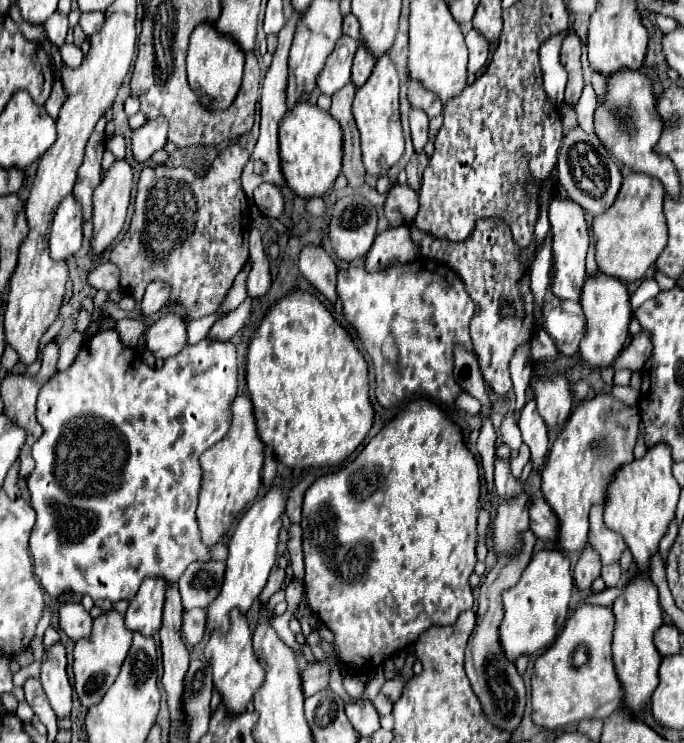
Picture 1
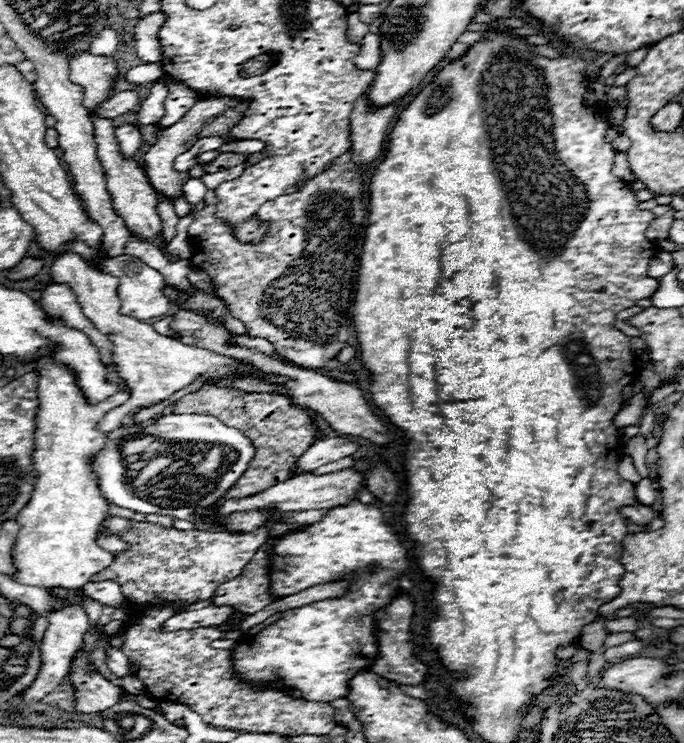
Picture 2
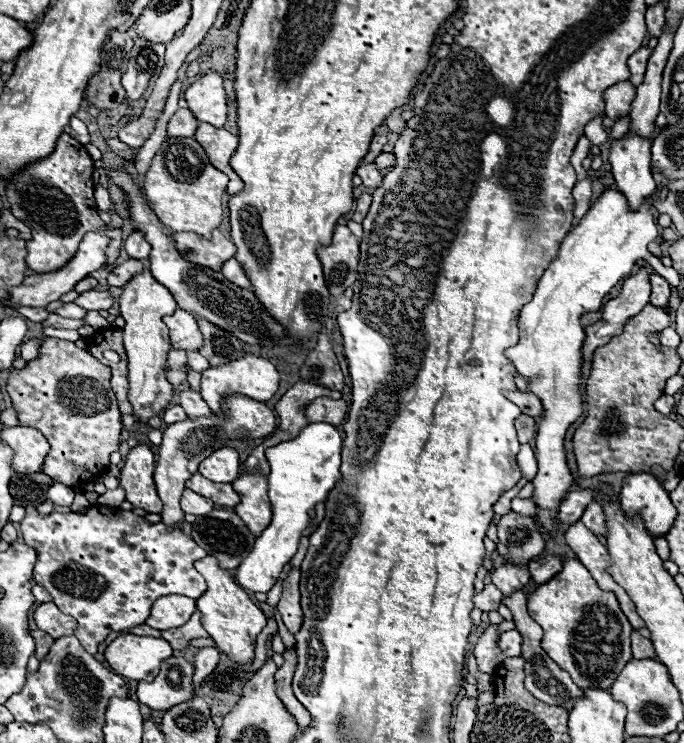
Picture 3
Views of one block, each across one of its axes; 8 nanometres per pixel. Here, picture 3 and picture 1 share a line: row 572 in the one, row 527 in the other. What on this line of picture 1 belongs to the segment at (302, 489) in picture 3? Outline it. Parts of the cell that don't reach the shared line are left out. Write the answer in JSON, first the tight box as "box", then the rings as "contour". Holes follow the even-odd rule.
{"box":[206,482,288,632],"contour":[[[284,482],[282,488],[270,488],[266,492],[266,496],[262,496],[260,500],[256,500],[238,520],[236,530],[228,542],[230,546],[230,554],[226,560],[226,574],[224,574],[224,584],[220,590],[220,596],[216,596],[208,608],[208,622],[206,628],[212,630],[220,630],[220,632],[228,632],[230,630],[230,612],[234,608],[240,610],[240,614],[246,614],[246,610],[254,604],[254,600],[258,598],[260,590],[266,584],[266,578],[272,570],[272,566],[276,564],[276,546],[278,546],[278,534],[282,528],[282,512],[286,508],[286,498],[288,498],[288,482]]]}

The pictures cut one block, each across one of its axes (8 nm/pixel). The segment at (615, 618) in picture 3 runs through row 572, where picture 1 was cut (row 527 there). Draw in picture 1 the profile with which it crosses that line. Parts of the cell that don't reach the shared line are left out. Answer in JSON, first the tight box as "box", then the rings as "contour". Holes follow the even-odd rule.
{"box":[542,394,638,552],"contour":[[[596,394],[576,406],[560,430],[542,470],[542,494],[558,516],[560,534],[556,544],[564,552],[582,552],[588,546],[588,512],[594,504],[606,502],[606,490],[612,476],[616,476],[624,464],[634,460],[638,426],[638,408],[622,404],[612,394]]]}

